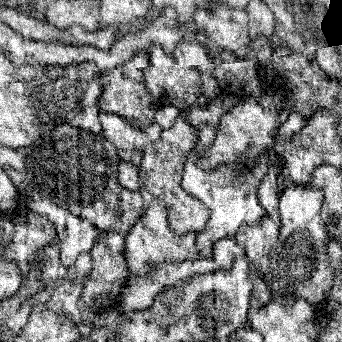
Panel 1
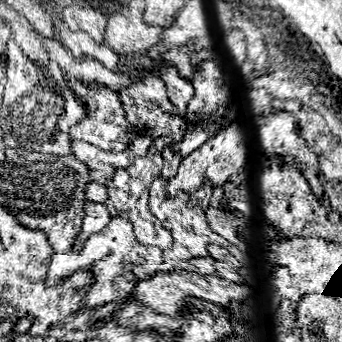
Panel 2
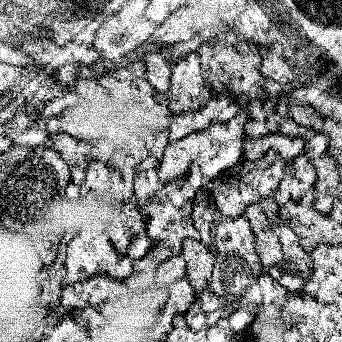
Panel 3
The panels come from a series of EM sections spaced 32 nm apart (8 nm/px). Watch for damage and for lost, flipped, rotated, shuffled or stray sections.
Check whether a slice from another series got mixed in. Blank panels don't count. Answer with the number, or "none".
none

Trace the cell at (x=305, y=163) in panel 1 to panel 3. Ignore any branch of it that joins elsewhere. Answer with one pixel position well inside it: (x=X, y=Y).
(x=260, y=181)

